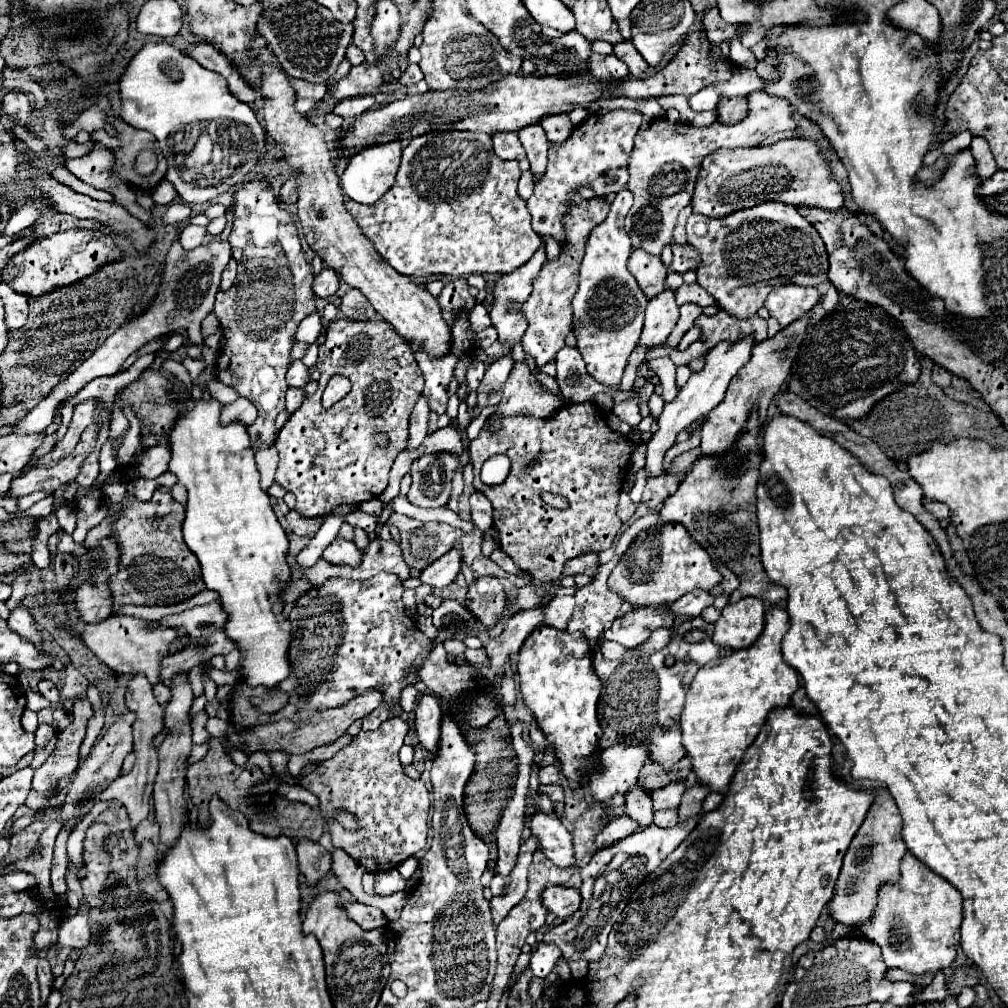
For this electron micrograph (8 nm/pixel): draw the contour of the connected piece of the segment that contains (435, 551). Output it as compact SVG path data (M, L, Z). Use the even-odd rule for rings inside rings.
M404 516L404 522L398 522L402 534L402 554L410 568L426 568L460 540L462 532L444 522L420 522Z

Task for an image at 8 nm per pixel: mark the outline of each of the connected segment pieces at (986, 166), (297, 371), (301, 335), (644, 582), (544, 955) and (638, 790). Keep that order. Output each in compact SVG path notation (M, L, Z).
M974 138L970 150L972 150L972 156L976 160L976 176L980 180L990 178L996 172L996 164L994 164L994 158L992 158L992 152L990 152L986 140Z
M296 360L292 362L288 374L286 374L286 380L288 380L288 386L294 386L294 388L304 388L310 378L308 378L308 368L304 366L302 360Z
M314 312L314 314L306 316L306 318L300 322L298 332L296 332L296 340L298 340L298 342L306 342L306 344L314 344L316 338L320 336L320 330L322 330L320 314Z
M666 522L654 524L634 538L624 558L612 570L608 578L608 588L634 606L652 606L672 604L686 592L692 592L696 588L710 590L718 582L720 572L712 566L706 550L696 540L692 540L682 524Z
M540 944L532 952L532 960L530 960L530 968L532 968L534 976L544 978L554 968L558 958L560 958L560 952L558 952L556 946L552 946L552 944Z
M632 784L626 792L626 808L628 816L640 824L640 828L646 828L652 822L652 800L650 792L644 790L642 784Z

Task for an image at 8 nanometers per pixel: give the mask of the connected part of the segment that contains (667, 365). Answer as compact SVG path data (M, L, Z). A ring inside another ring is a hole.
M664 356L664 358L654 358L648 362L648 368L658 376L660 384L664 386L662 398L664 402L672 402L678 396L678 386L676 386L676 364Z

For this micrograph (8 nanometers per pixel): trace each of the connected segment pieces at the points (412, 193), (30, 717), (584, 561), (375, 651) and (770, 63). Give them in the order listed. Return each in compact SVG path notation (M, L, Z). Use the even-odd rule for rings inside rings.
M430 132L426 136L418 136L414 140L410 140L410 144L404 148L402 152L402 164L396 176L396 184L394 188L390 188L390 192L386 192L386 196L382 196L382 200L370 204L370 206L362 206L358 202L346 202L348 212L354 216L354 220L358 222L358 226L362 228L362 232L366 234L368 240L372 240L372 244L378 248L378 252L382 254L382 258L396 268L400 274L406 276L416 276L416 278L426 278L426 276L434 276L434 274L450 274L450 276L464 276L464 274L506 274L512 272L516 268L520 268L524 262L528 262L534 252L540 248L542 238L532 230L530 226L530 212L526 210L526 202L518 196L516 192L516 184L520 178L520 168L516 160L502 160L494 154L492 150L492 140L488 134L482 132Z
M26 710L22 714L22 726L24 726L26 732L36 732L38 730L38 716L36 716L36 712Z
M582 554L582 556L576 556L574 560L568 560L562 574L564 576L576 576L576 574L588 574L592 576L598 568L598 554Z
M382 572L374 578L364 580L362 588L366 592L362 608L354 612L330 612L324 616L294 622L294 640L290 644L292 674L288 680L278 684L280 690L290 694L288 706L272 716L258 714L250 698L260 696L264 688L250 688L248 684L240 682L234 686L230 700L234 724L270 724L280 718L306 720L314 712L344 706L354 696L376 688L380 688L384 704L394 706L400 702L400 692L406 686L420 682L418 670L432 652L434 644L430 638L424 636L424 632L416 628L416 622L406 616L402 604L402 580L394 574ZM346 614L352 618L344 620Z
M772 58L772 60L764 60L764 62L758 62L758 66L756 66L758 76L760 76L760 78L766 78L768 82L778 80L778 78L780 78L780 74L778 74L778 70L776 70L776 64L774 64L774 62L776 62L774 58Z

